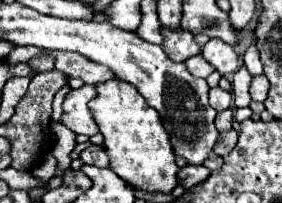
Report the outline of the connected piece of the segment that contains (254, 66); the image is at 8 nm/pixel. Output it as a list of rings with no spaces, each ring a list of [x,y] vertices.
[[[251,45],[247,51],[245,51],[245,65],[247,65],[247,69],[249,69],[249,73],[251,75],[259,75],[261,71],[263,71],[263,67],[261,67],[261,59],[259,59],[259,53],[257,53],[257,47],[255,45]]]

